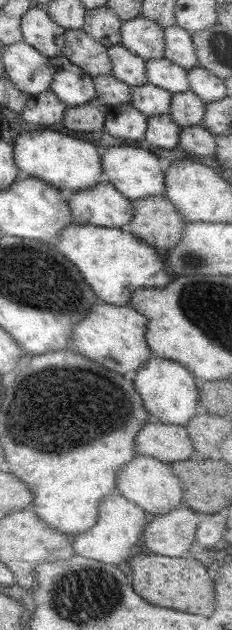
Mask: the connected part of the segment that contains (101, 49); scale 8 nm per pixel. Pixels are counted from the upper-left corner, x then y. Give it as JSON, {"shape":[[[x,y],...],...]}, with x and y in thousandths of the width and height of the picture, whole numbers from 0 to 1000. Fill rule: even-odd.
{"shape":[[[349,46],[280,48],[272,57],[276,75],[263,87],[293,97],[397,124],[418,119],[474,119],[478,100],[453,73]]]}

